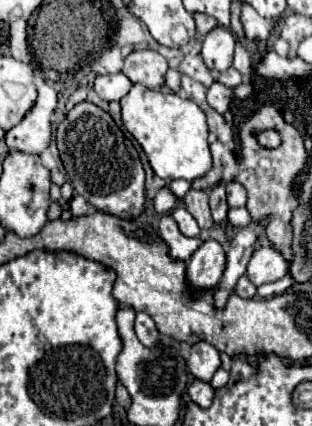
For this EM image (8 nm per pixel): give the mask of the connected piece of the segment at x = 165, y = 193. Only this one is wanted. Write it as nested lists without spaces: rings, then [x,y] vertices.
[[[164,186],[154,198],[154,208],[160,214],[168,214],[176,206],[176,202],[178,202],[178,198],[172,194],[172,190],[168,186]]]

